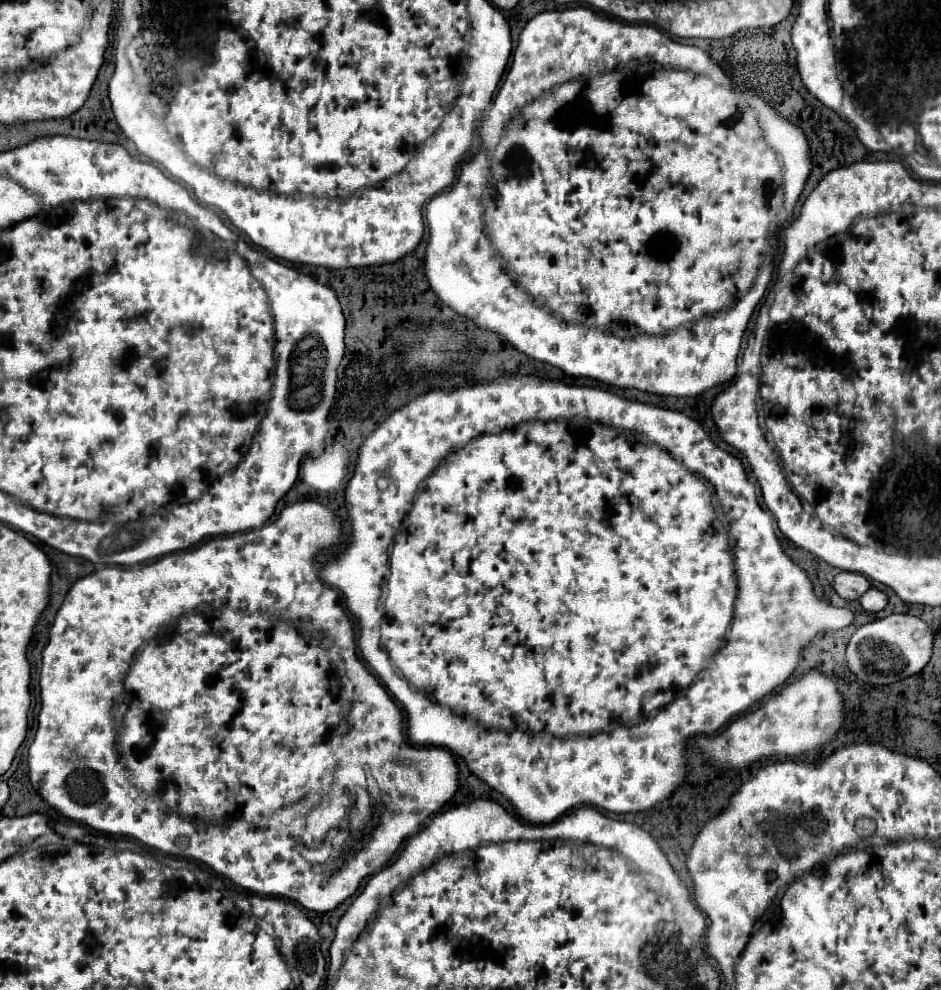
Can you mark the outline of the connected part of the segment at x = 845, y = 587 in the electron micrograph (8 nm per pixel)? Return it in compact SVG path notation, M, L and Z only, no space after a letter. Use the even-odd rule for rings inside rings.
M840 572L840 574L836 574L832 586L840 598L858 600L870 588L870 582L866 580L866 576L858 574L858 572Z

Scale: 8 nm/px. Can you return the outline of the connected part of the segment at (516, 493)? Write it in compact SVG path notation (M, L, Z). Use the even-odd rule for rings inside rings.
M502 376L494 380L479 381L476 384L464 384L454 390L434 388L426 394L416 396L402 408L398 408L362 442L358 450L356 470L346 486L346 496L344 496L348 520L352 528L350 542L340 556L324 562L320 576L328 586L338 588L344 594L347 610L351 612L355 620L358 620L358 646L362 652L362 659L371 672L378 676L385 688L388 688L392 697L394 695L395 700L403 707L408 720L407 738L412 744L442 746L462 756L468 768L480 780L484 780L488 786L492 786L504 798L508 798L514 804L516 812L534 824L550 824L560 814L564 814L566 810L578 804L598 806L616 814L640 812L640 810L650 810L652 806L668 800L674 794L674 790L686 780L688 740L718 732L724 724L728 724L740 712L746 712L754 702L772 694L778 686L782 686L794 674L794 670L798 668L802 650L816 638L818 632L840 630L840 628L850 626L854 620L854 614L850 610L828 606L826 602L816 598L814 584L808 578L808 572L802 570L780 546L774 532L774 522L770 514L762 510L756 490L758 490L758 482L752 474L746 472L746 466L742 464L742 460L726 450L720 450L696 420L676 410L666 410L660 406L628 400L612 392L606 392L602 388L570 386L558 380L544 380L536 376ZM616 428L638 430L644 434L648 442L638 432L616 430ZM422 480L426 480L426 488L418 494L418 498L412 504L414 492L418 490L418 484ZM393 540L394 546L390 552L390 576L388 576L386 548L390 548ZM413 685L418 690L426 692L428 696L432 696L436 702L426 700L422 692L414 692ZM650 710L652 712L658 710L658 714L650 720L638 722L636 726L622 724L622 722L646 718ZM474 720L480 720L482 724L494 726L498 730L488 730ZM614 720L620 726L612 728L612 732L602 732ZM506 728L518 728L522 732L500 732ZM530 732L546 732L550 736L570 736L570 738L548 740Z

